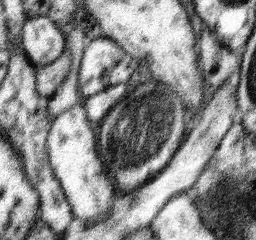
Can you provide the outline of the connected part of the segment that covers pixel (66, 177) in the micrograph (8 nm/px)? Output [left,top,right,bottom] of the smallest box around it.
[46,100,115,222]

